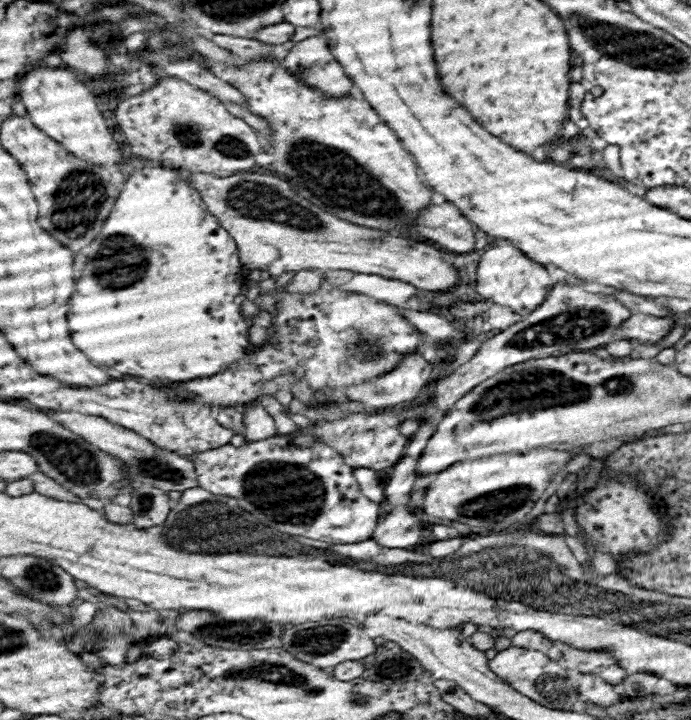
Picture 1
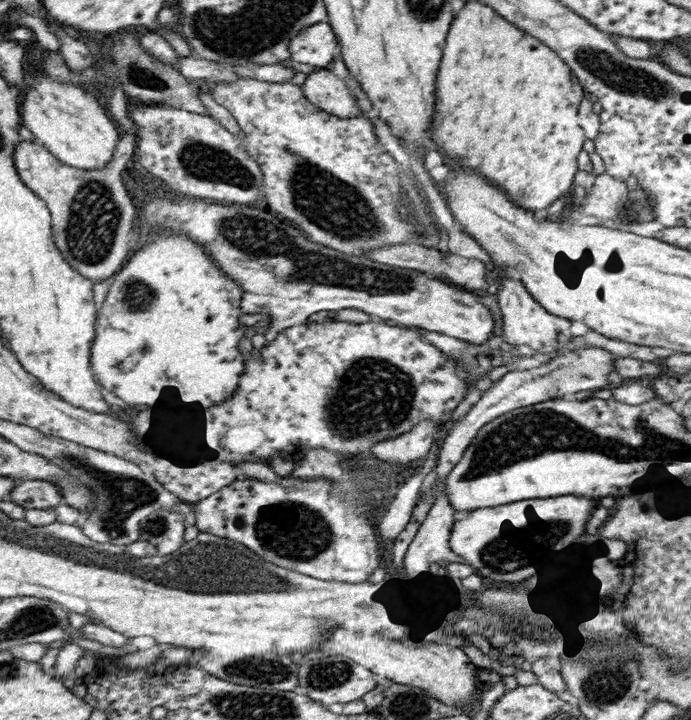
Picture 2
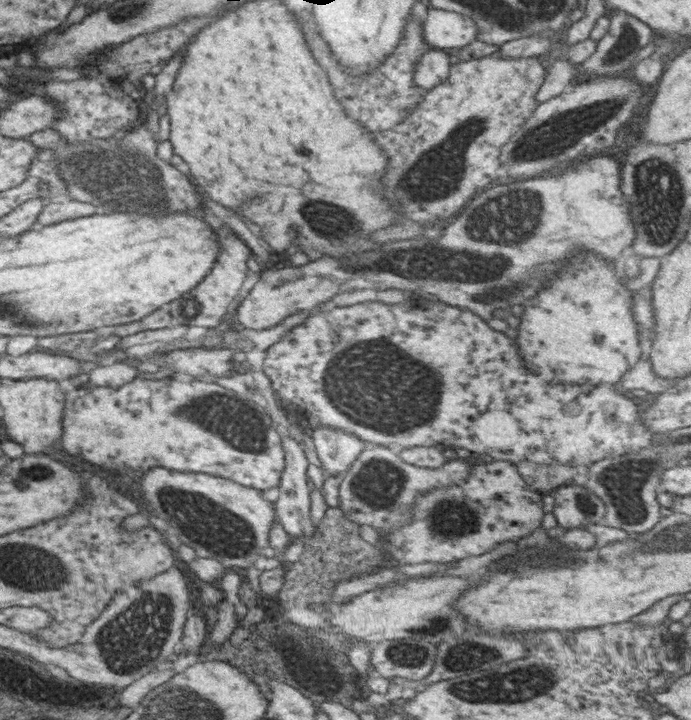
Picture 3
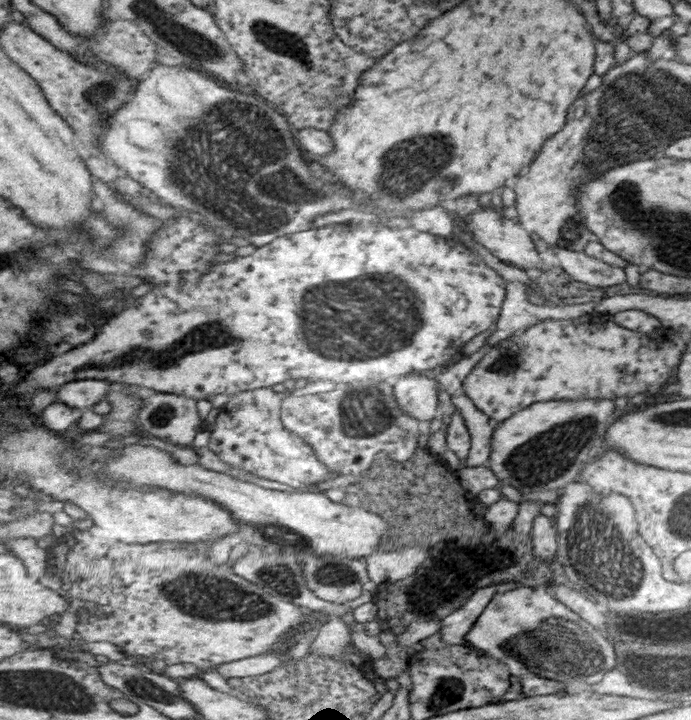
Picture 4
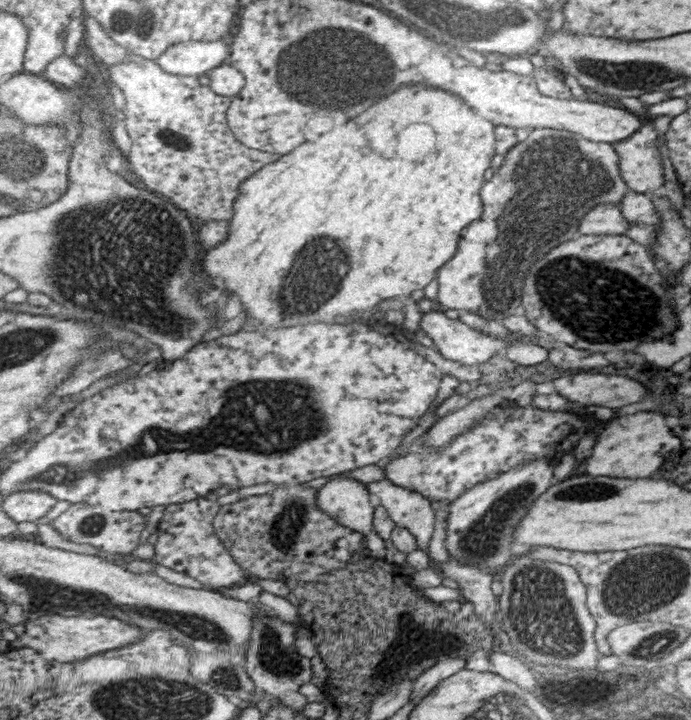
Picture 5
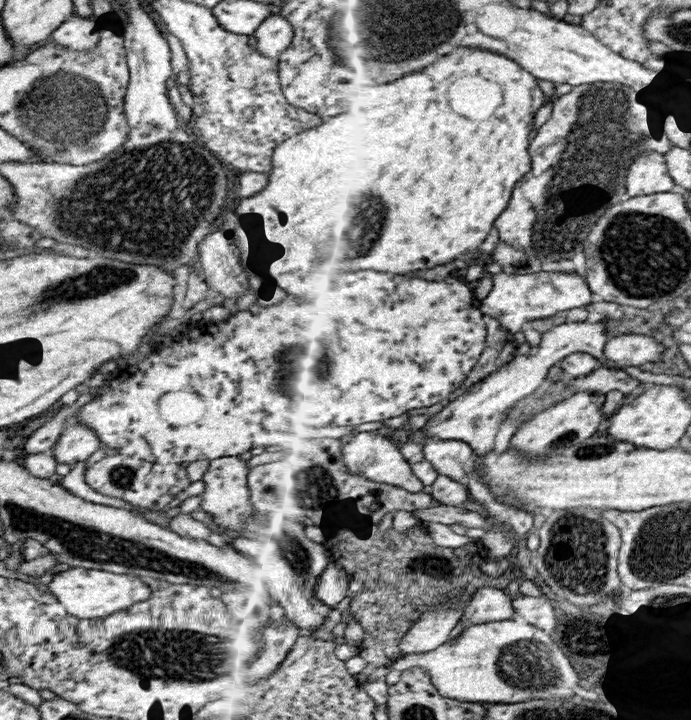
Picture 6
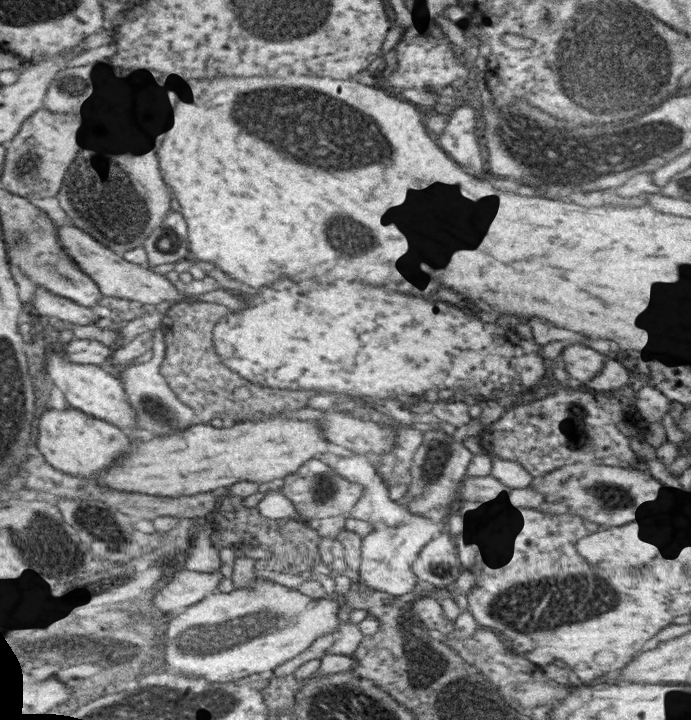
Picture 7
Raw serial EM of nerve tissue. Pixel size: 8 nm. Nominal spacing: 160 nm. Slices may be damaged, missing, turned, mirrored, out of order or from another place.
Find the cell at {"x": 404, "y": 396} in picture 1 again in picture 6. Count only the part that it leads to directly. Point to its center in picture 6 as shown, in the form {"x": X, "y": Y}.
{"x": 380, "y": 458}

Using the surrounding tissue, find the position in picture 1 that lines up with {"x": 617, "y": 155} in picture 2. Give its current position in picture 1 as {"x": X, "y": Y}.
{"x": 600, "y": 112}

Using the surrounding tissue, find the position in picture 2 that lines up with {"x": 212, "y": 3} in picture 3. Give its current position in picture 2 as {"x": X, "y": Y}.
{"x": 539, "y": 24}

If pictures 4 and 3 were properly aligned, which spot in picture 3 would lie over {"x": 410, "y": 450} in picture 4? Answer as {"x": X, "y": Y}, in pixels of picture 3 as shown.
{"x": 340, "y": 521}

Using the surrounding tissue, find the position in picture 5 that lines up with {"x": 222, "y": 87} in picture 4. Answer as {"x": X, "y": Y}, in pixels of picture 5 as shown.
{"x": 135, "y": 196}

